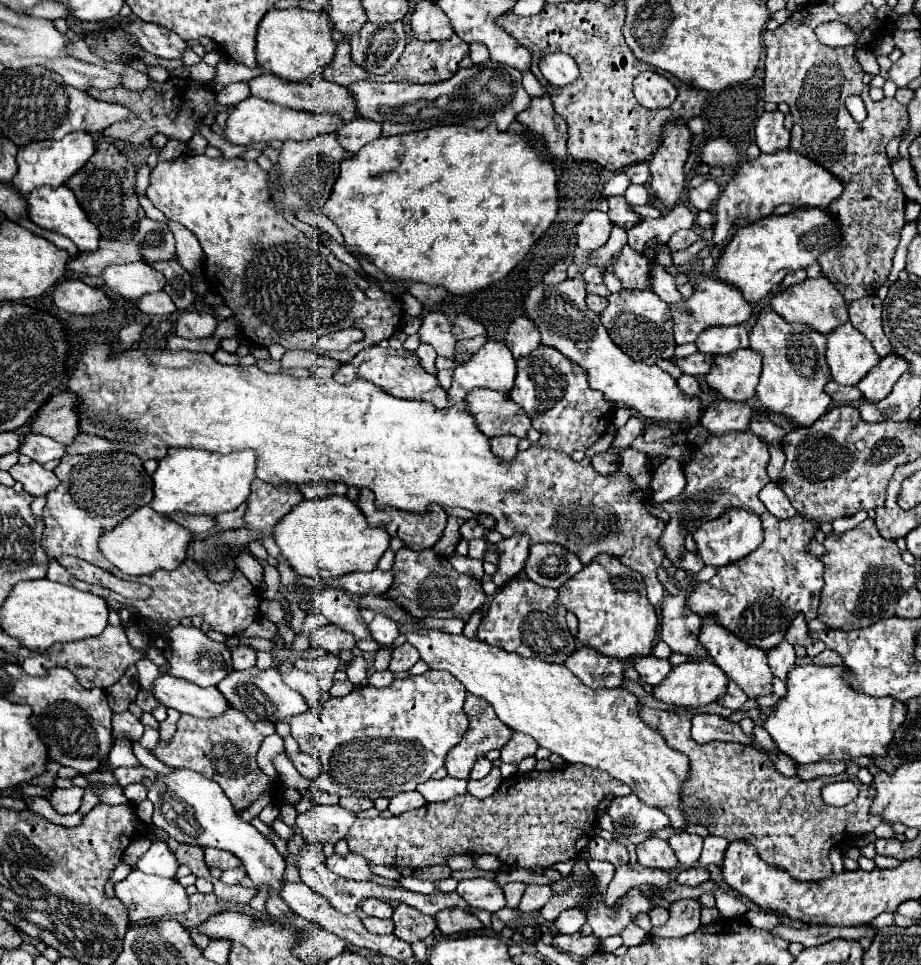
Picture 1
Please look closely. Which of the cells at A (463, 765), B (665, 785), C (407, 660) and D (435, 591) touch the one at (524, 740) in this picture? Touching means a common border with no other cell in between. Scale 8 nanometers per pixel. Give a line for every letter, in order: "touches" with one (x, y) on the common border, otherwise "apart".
A: touches (508, 741)
B: touches (528, 736)
C: apart
D: apart

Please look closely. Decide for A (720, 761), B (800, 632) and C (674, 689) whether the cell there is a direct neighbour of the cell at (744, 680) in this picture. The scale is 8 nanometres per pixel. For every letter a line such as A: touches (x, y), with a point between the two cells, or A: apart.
A: apart
B: apart
C: touches (719, 667)

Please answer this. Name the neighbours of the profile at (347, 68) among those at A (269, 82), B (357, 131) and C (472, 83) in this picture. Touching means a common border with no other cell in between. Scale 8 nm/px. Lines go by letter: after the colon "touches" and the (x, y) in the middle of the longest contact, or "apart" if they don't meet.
A: touches (330, 81)
B: apart
C: touches (359, 80)

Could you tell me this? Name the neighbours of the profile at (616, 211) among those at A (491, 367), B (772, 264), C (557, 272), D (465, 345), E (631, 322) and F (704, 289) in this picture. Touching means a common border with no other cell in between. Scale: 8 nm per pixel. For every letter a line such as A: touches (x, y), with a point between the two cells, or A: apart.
A: apart
B: apart
C: apart
D: apart
E: apart
F: apart

